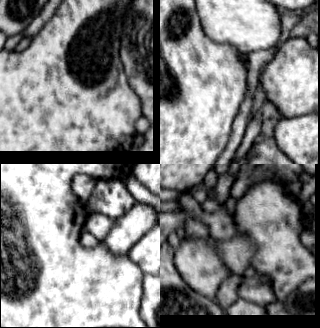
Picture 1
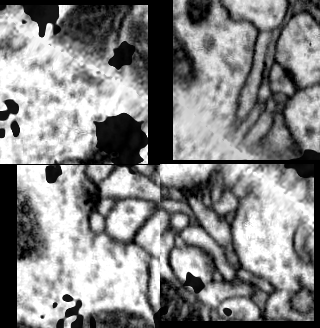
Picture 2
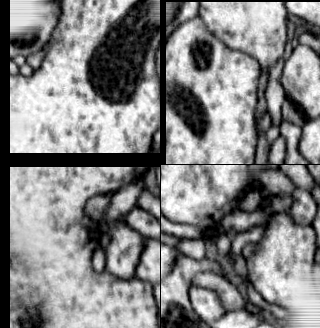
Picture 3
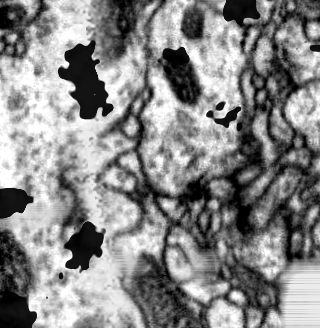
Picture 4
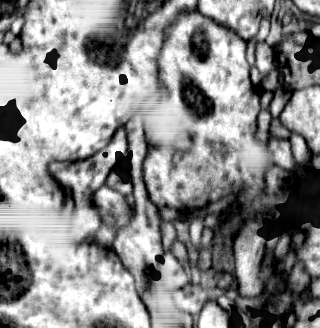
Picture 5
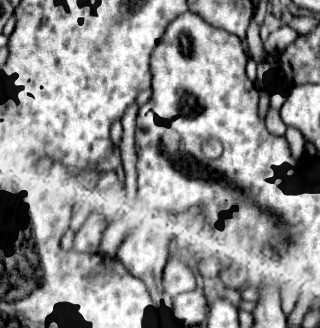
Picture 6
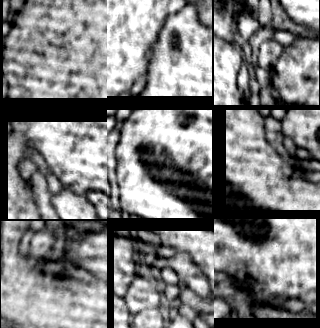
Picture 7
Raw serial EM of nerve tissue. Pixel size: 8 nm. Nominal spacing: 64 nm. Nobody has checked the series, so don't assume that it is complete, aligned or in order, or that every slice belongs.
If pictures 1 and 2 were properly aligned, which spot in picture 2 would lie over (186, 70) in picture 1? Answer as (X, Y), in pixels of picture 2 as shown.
(199, 46)

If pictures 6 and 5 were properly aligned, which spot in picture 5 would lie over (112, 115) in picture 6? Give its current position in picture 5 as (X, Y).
(120, 117)

